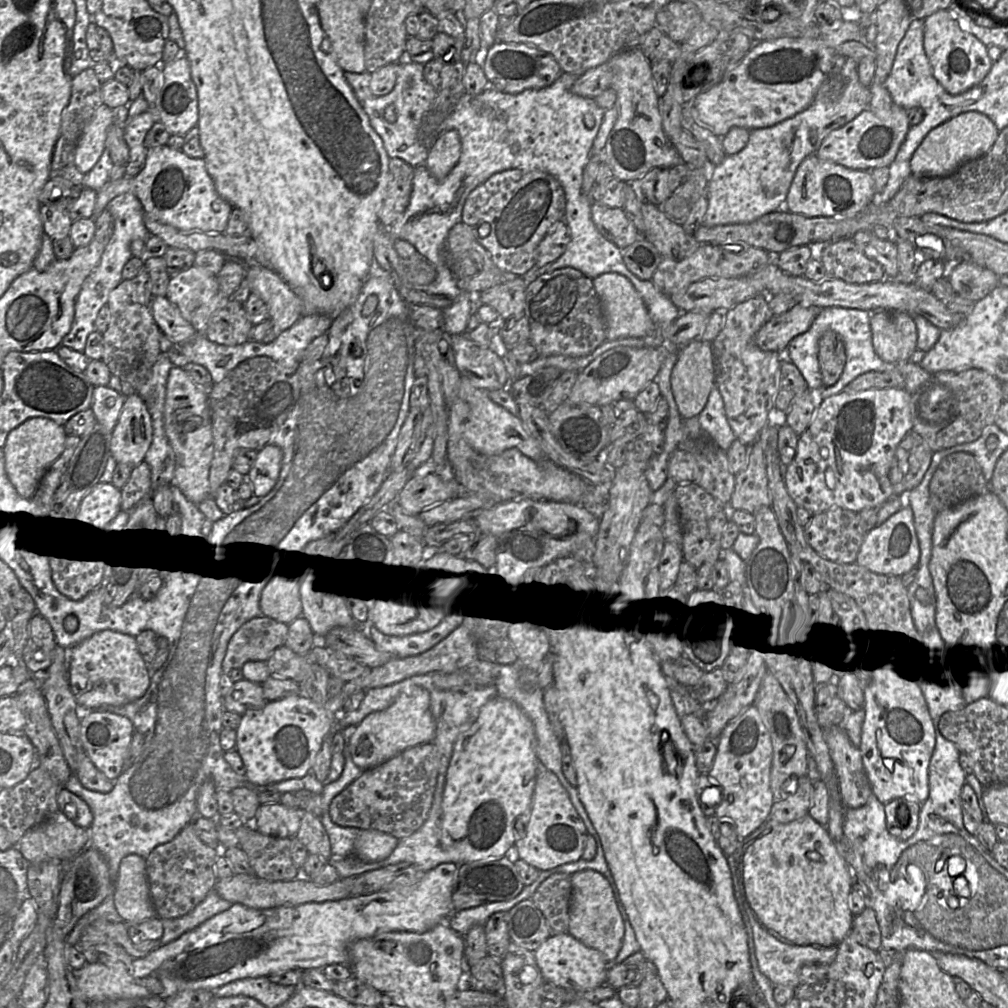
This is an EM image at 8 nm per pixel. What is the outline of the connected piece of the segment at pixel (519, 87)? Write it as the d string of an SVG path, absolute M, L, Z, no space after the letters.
M497 41L485 49L481 63L489 85L510 94L550 86L563 73L552 55L525 43Z

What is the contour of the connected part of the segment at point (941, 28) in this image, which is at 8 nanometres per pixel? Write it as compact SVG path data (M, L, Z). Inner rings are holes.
M948 9L934 12L923 19L924 25L924 50L932 67L934 77L950 94L961 94L973 86L979 84L989 73L993 61L988 55L988 47L976 36L963 30Z

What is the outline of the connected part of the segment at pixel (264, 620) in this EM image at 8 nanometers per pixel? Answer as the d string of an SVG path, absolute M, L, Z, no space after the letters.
M264 615L257 616L245 622L232 636L228 643L223 660L223 673L229 674L231 670L241 668L248 661L267 661L274 651L286 645L290 624L280 622Z

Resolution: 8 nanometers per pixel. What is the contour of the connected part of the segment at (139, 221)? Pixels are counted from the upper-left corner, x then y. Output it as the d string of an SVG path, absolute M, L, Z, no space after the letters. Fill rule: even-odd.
M128 192L116 196L107 204L106 210L111 214L113 219L111 236L101 255L100 261L82 285L75 302L71 329L61 343L61 346L82 353L85 349L88 336L95 330L94 323L100 309L107 304L110 293L122 281L122 269L132 257L130 250L131 243L138 239L145 241L151 236L144 224L144 209L134 194Z

